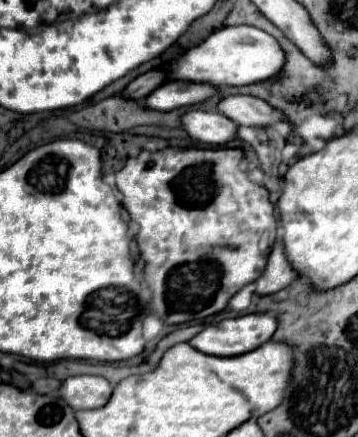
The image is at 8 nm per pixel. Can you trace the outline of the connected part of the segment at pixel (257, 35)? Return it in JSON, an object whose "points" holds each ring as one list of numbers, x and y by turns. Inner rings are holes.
{"points":[[234,25,214,31,208,39,180,55,176,61,178,73,174,73,172,79,212,85,250,85,276,75,286,63,286,53,270,33,248,25]]}

